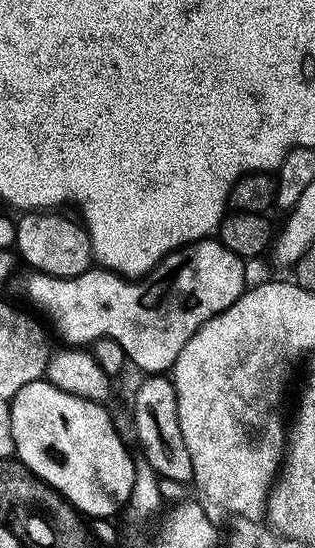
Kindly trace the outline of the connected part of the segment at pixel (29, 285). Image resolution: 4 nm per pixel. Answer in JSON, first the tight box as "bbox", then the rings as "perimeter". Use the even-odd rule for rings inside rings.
{"bbox":[26,239,247,375],"perimeter":[[[217,239],[194,241],[183,245],[151,269],[145,277],[127,279],[109,269],[91,267],[85,269],[79,277],[49,277],[46,273],[31,272],[26,281],[26,293],[46,312],[54,329],[70,347],[90,347],[95,341],[105,337],[120,343],[126,352],[126,360],[136,363],[146,375],[162,375],[173,370],[184,343],[216,315],[220,315],[247,288],[246,269],[243,258],[236,256]]]}

